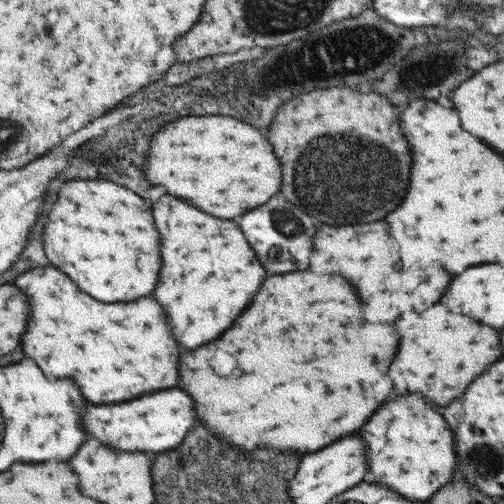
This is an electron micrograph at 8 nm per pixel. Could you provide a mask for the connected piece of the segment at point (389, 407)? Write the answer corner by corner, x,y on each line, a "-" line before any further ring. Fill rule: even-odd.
420,394
398,396
378,408
371,420
353,433
362,436
367,446
367,481
388,485
411,501
428,501
442,486
455,480
456,439
440,410

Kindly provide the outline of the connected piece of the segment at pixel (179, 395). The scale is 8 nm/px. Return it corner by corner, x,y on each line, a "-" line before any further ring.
174,388
142,396
130,404
110,404
110,406
92,406
84,416
86,430
90,436
100,438
106,444
116,446
115,450
152,450
152,452
171,451
180,446
188,430
196,424
196,408
192,396
186,390

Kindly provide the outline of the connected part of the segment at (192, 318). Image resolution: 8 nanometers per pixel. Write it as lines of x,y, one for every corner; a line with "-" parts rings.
164,196
154,204
154,216
158,224
158,232
162,236
162,280
154,290
154,298
164,306
172,330
178,342
184,348
196,348
220,338
234,320
252,304
256,292
260,290
262,282
266,280
266,270
258,262
254,250
250,248
246,236
242,234
240,226
232,220
220,220
196,208
190,202
180,202
174,196

